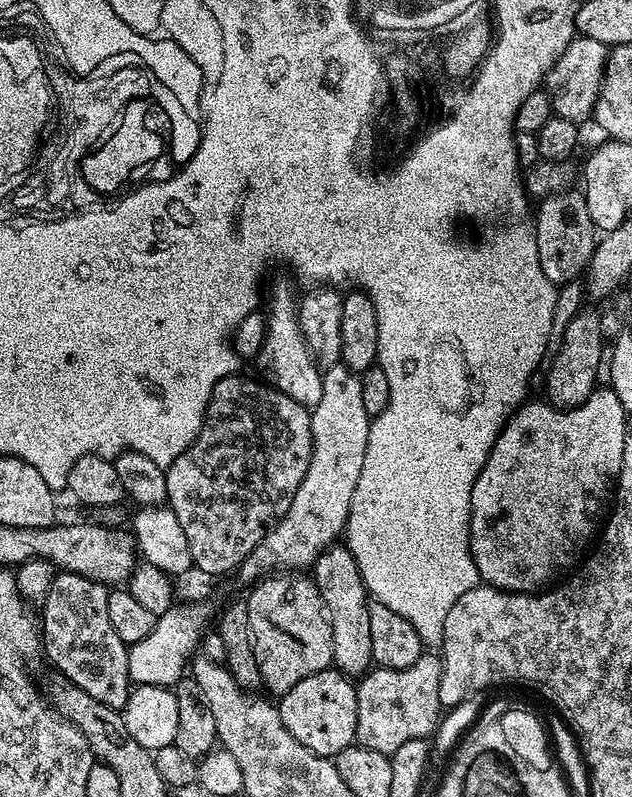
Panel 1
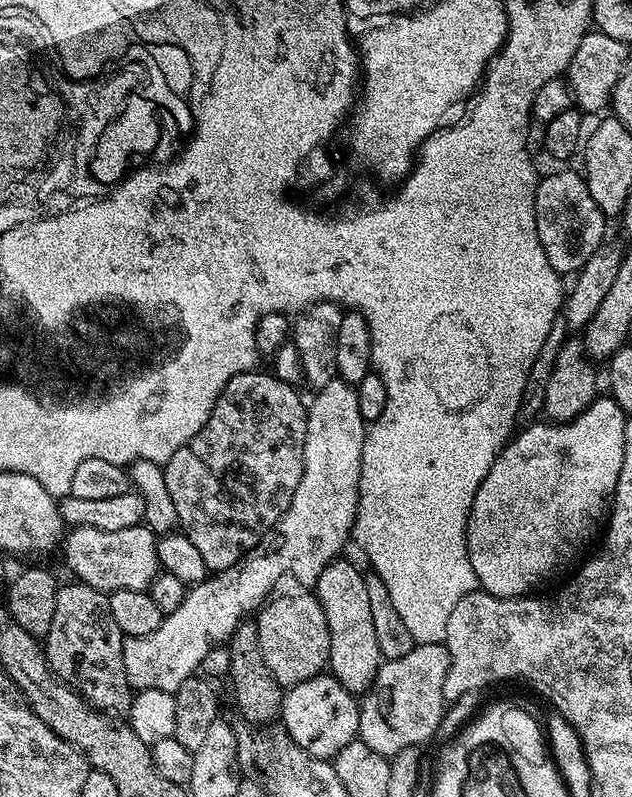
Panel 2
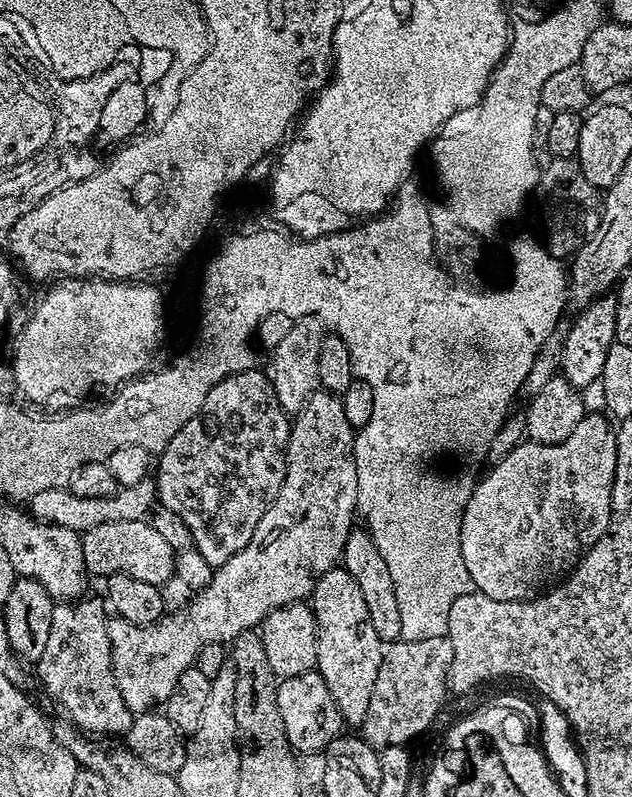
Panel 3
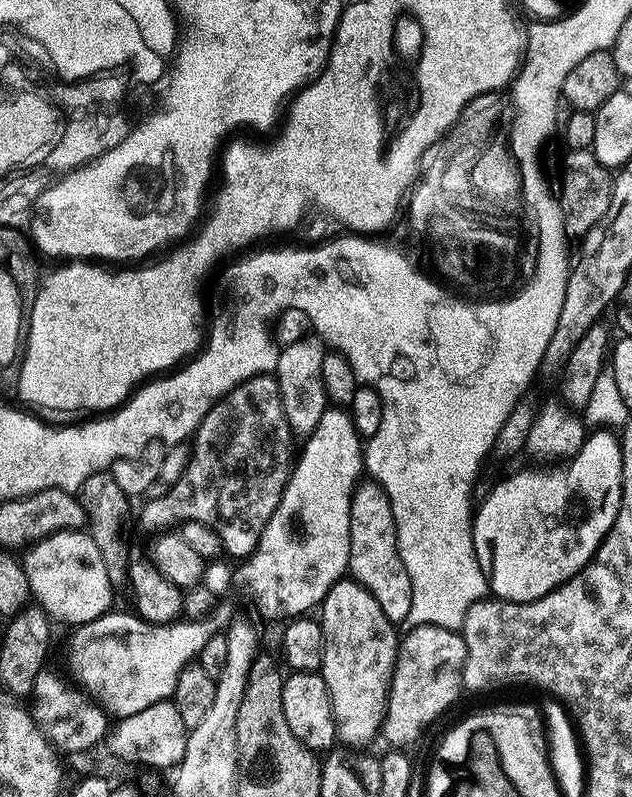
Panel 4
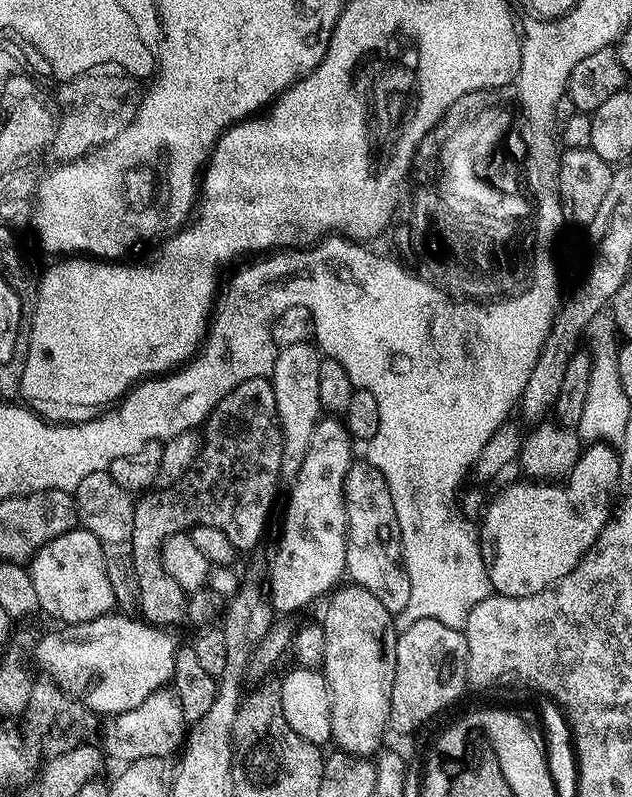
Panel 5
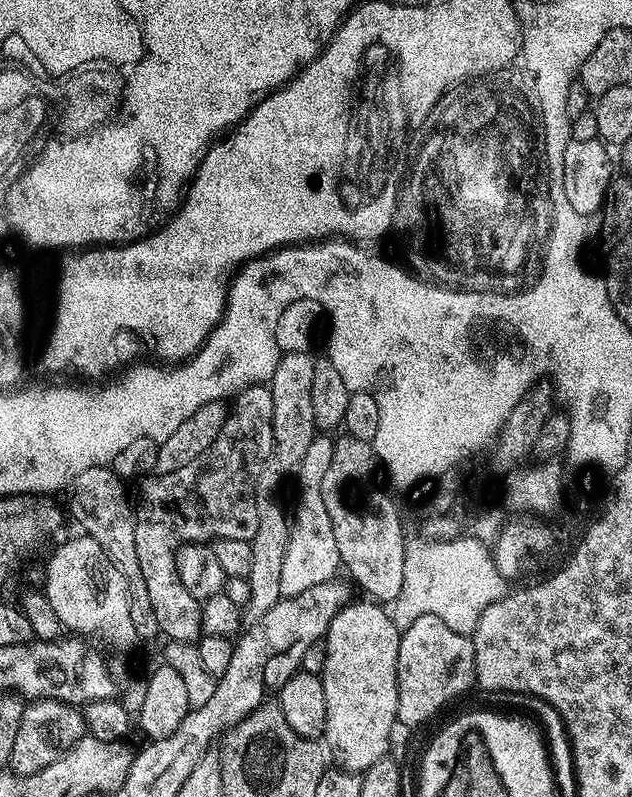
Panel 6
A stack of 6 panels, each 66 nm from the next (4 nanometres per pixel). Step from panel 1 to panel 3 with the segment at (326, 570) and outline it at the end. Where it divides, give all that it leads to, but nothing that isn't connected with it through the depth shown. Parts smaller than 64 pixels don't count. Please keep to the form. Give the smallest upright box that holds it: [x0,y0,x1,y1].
[310,566,386,725]

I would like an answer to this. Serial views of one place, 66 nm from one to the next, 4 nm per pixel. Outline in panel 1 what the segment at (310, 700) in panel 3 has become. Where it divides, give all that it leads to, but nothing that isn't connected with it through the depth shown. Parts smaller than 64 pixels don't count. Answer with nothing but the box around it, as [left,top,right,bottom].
[278,667,358,758]

